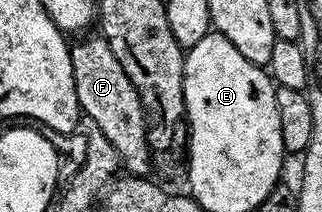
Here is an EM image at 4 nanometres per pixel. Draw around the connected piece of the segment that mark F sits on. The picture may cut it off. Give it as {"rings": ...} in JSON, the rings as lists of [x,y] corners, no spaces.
{"rings":[[[99,34],[87,36],[80,38],[85,38],[85,40],[80,40],[77,44],[73,43],[70,48],[74,86],[83,115],[98,124],[102,134],[109,140],[110,146],[117,152],[119,163],[125,173],[147,177],[152,163],[152,152],[148,149],[148,122],[144,119],[144,107],[138,98],[138,90],[134,90],[130,78],[126,78],[126,70],[122,70],[122,62],[118,62],[118,58],[114,58],[114,50],[110,50],[110,46],[104,41],[103,36]]]}

